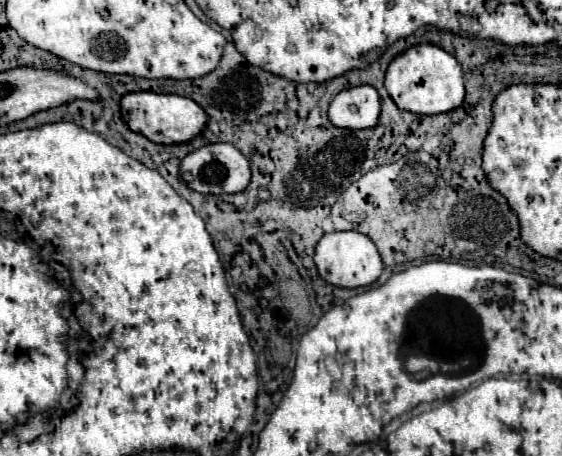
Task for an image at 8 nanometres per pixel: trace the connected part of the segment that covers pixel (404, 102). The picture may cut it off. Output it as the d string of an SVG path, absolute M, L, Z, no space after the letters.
M417 44L395 56L385 74L385 88L393 102L407 112L415 114L441 114L461 106L465 88L463 88L463 70L459 62L445 50L433 44Z

